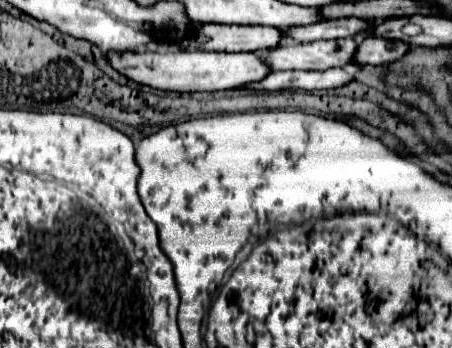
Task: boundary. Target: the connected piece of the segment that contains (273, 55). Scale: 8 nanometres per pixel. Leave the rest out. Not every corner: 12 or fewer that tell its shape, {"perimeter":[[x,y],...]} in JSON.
{"perimeter":[[351,38],[279,44],[259,52],[273,70],[327,70],[349,64]]}

